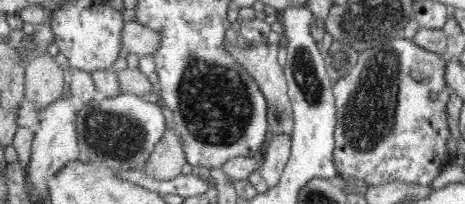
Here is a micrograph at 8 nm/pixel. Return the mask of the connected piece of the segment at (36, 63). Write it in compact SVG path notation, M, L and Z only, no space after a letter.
M48 53L29 58L25 67L24 98L28 102L48 107L59 100L65 86L65 73Z

